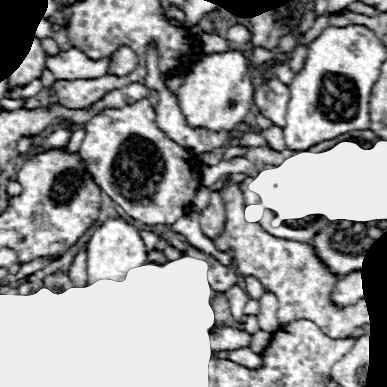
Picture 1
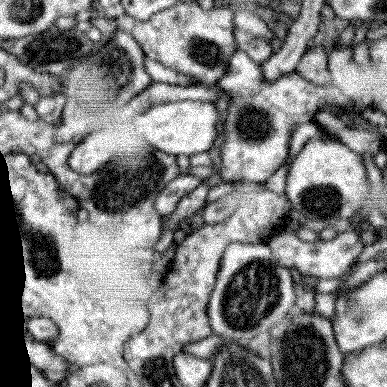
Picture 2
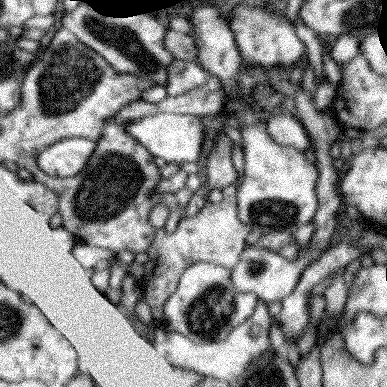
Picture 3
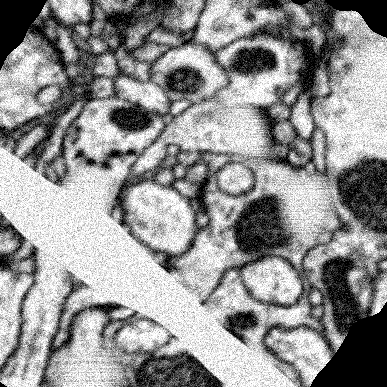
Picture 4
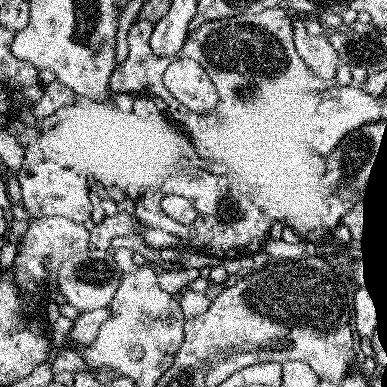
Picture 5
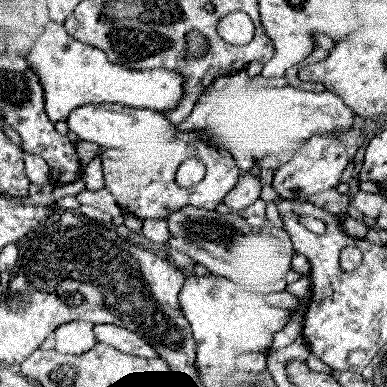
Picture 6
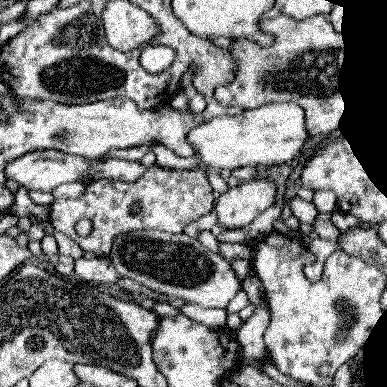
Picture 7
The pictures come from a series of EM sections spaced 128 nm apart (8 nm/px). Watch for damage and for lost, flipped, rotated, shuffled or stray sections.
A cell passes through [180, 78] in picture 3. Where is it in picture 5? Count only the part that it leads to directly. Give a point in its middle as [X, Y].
[168, 37]

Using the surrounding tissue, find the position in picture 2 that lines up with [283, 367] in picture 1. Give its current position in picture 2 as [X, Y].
[84, 310]

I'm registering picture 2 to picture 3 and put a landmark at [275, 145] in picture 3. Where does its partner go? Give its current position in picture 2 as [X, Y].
[321, 129]

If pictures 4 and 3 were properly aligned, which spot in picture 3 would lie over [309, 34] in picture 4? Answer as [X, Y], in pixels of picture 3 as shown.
[186, 376]

